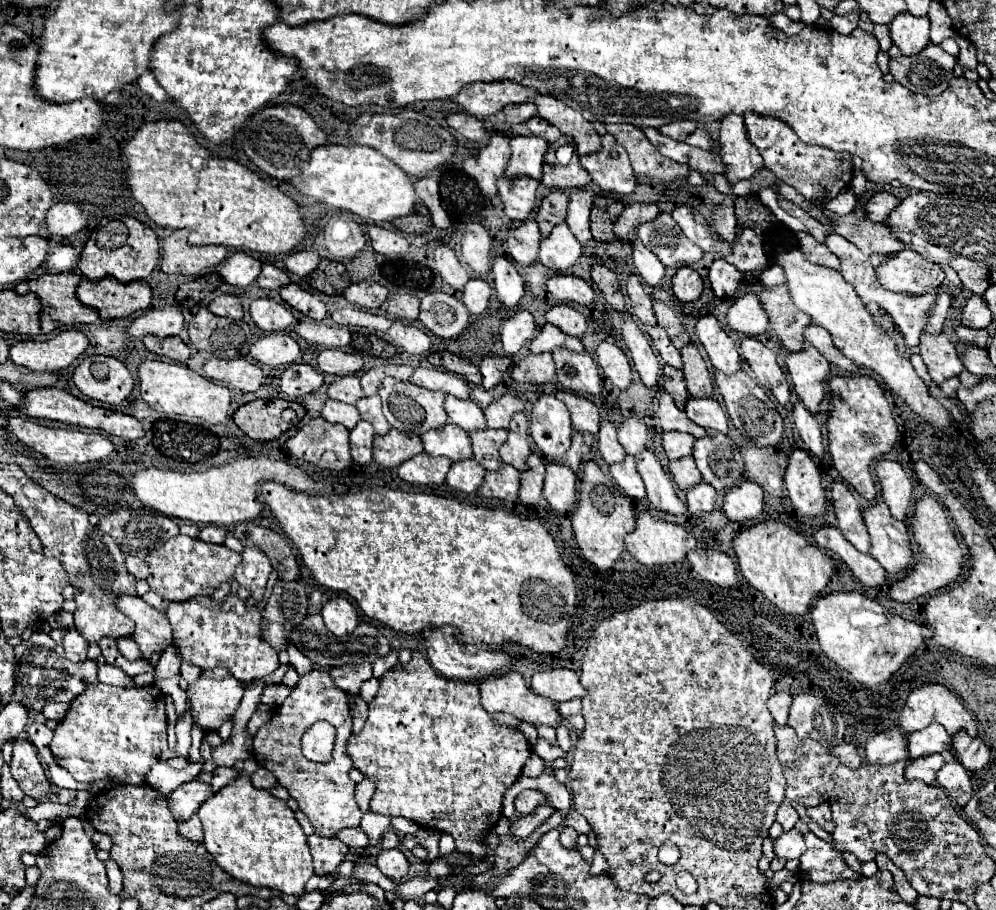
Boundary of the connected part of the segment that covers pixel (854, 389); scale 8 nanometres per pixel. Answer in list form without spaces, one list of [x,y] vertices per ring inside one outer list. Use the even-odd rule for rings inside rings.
[[[834,376],[828,380],[832,397],[832,410],[828,412],[828,454],[840,476],[866,500],[876,498],[876,488],[870,474],[870,464],[878,456],[892,450],[896,440],[896,422],[892,418],[890,404],[870,376]]]

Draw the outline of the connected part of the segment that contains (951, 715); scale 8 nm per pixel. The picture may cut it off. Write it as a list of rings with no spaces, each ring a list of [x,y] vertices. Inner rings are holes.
[[[926,684],[926,686],[920,686],[914,692],[910,692],[910,696],[906,698],[906,704],[904,704],[902,712],[900,712],[900,728],[906,734],[922,730],[930,722],[942,724],[950,736],[954,736],[958,730],[966,730],[970,736],[976,736],[976,722],[974,722],[974,718],[962,706],[962,702],[942,684]]]

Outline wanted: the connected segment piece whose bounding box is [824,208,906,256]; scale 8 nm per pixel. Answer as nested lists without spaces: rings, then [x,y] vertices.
[[[824,208],[824,216],[832,224],[834,232],[844,236],[848,242],[852,242],[856,248],[860,248],[866,256],[872,254],[892,254],[900,248],[906,248],[900,244],[900,240],[892,240],[892,232],[884,228],[884,224],[874,224],[868,220],[856,220],[856,216],[846,214],[838,216]]]

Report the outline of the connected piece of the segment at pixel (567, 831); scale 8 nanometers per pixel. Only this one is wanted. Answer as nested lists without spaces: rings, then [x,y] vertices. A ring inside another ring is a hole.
[[[560,828],[560,842],[562,846],[566,848],[576,848],[576,838],[578,838],[578,832],[574,828]]]

